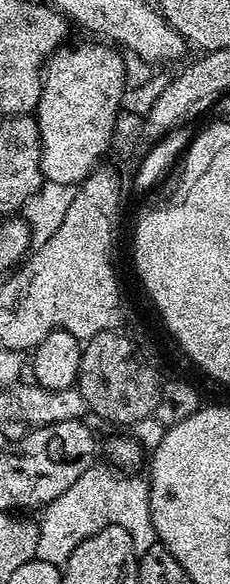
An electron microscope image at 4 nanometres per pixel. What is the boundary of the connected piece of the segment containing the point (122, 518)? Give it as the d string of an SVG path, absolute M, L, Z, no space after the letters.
M95 467L84 471L64 495L41 510L42 519L38 526L39 542L36 543L35 558L44 563L65 567L72 551L84 543L96 531L109 525L119 525L128 531L134 540L135 554L148 551L156 543L150 510L150 486L138 475L123 475L113 468Z

